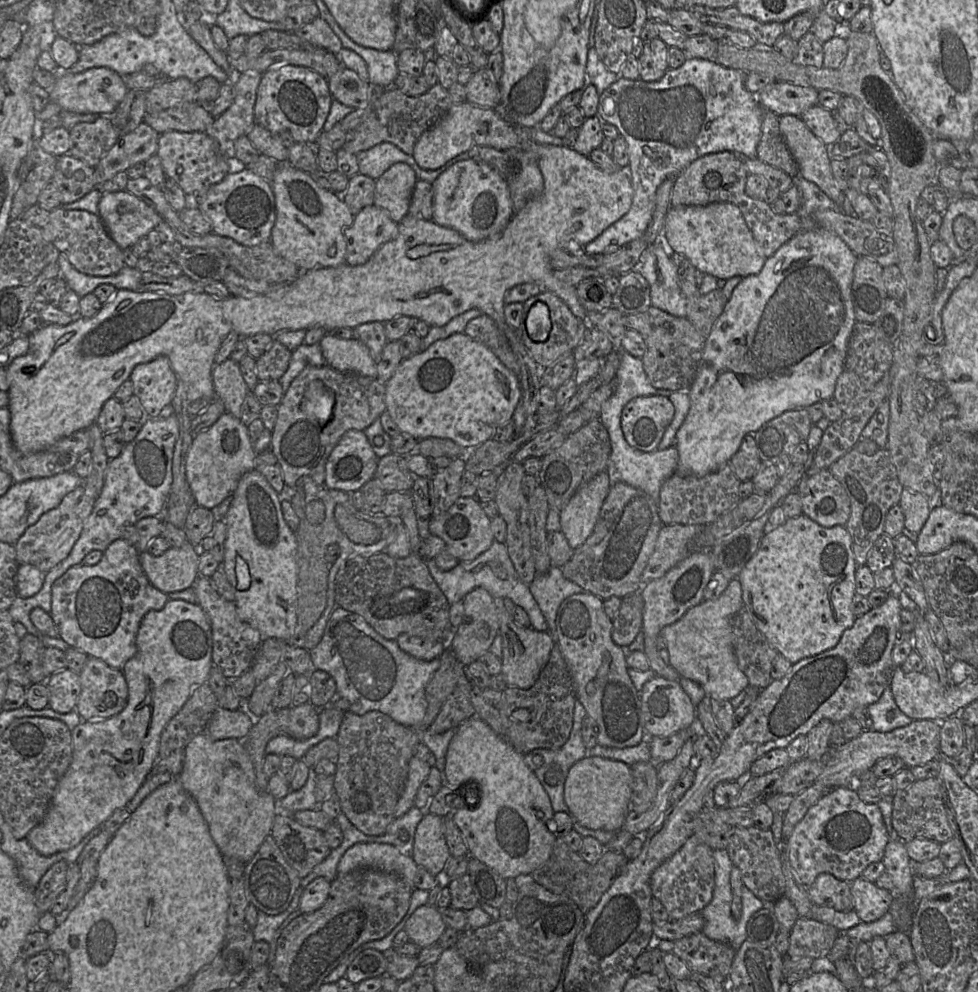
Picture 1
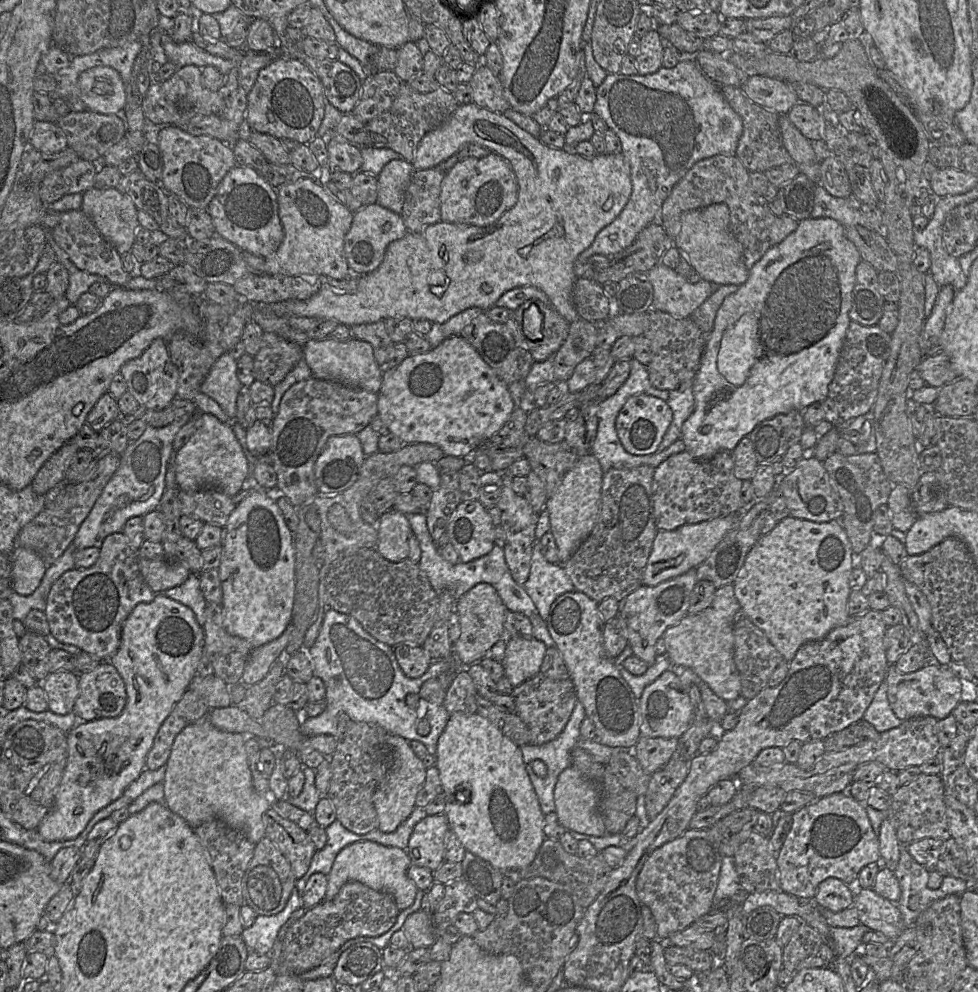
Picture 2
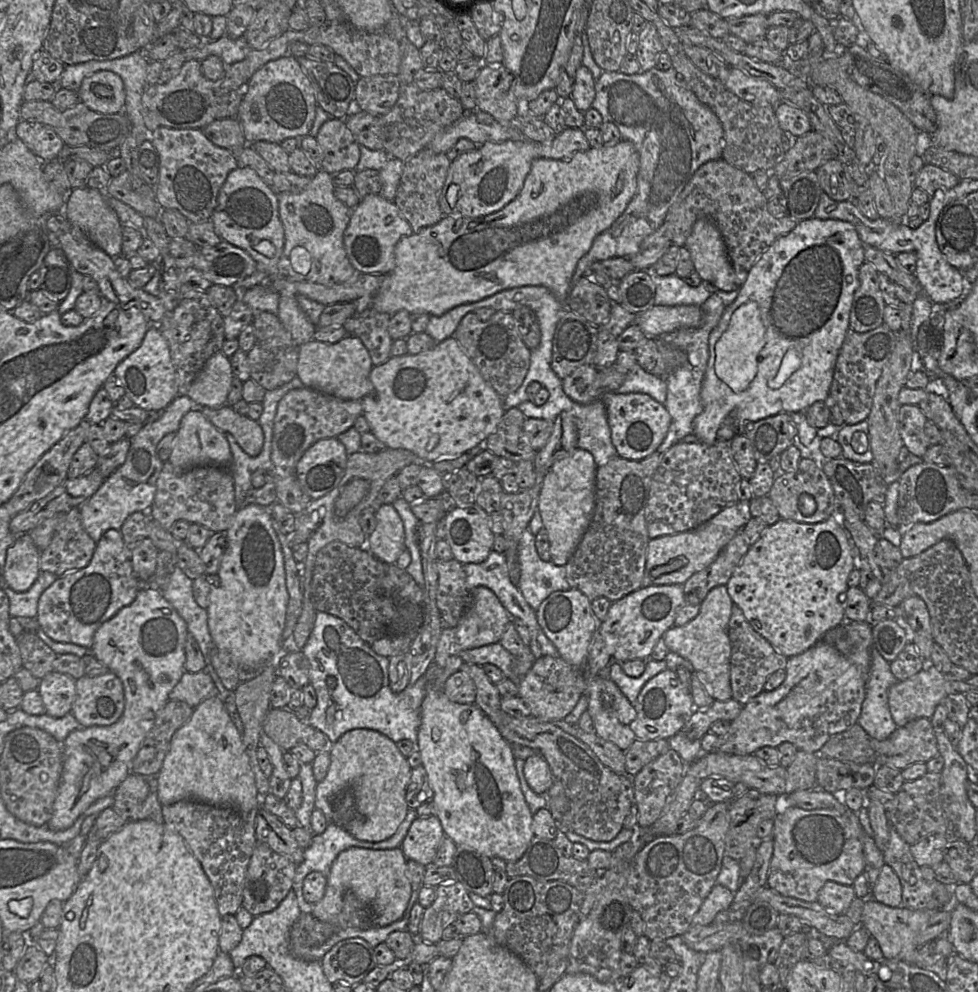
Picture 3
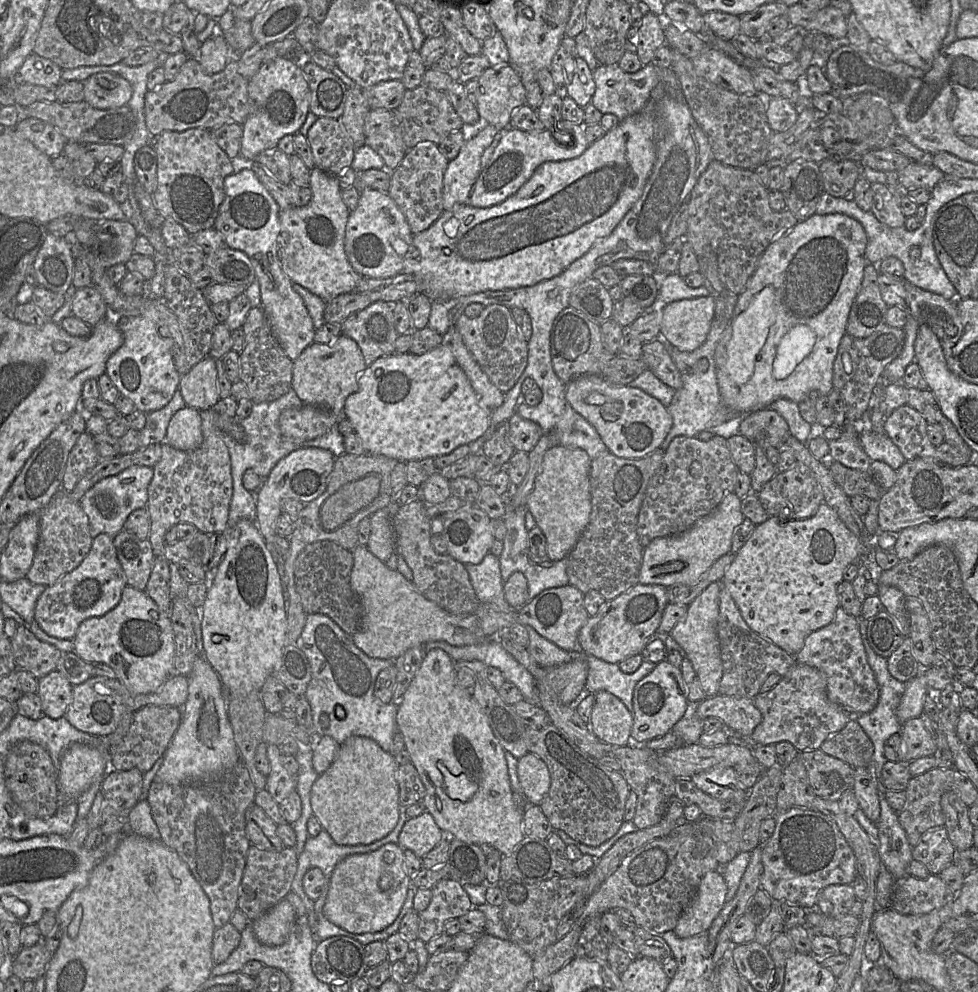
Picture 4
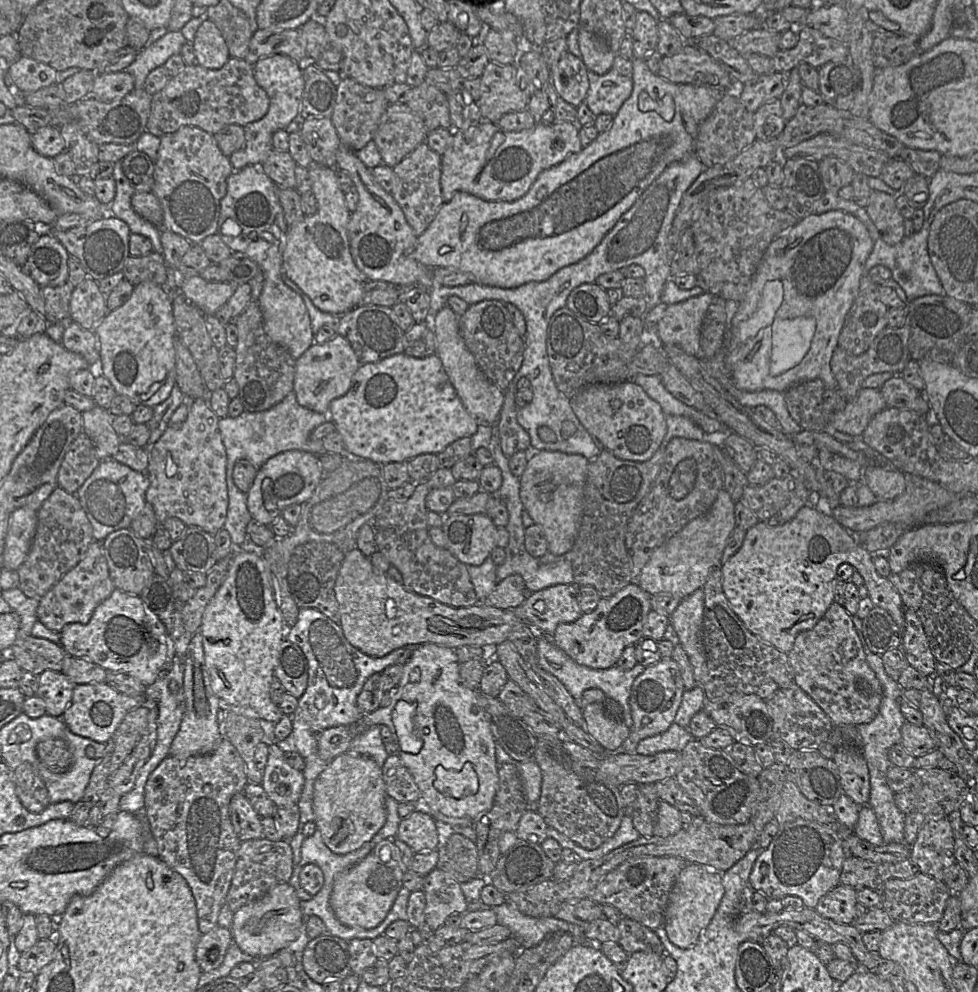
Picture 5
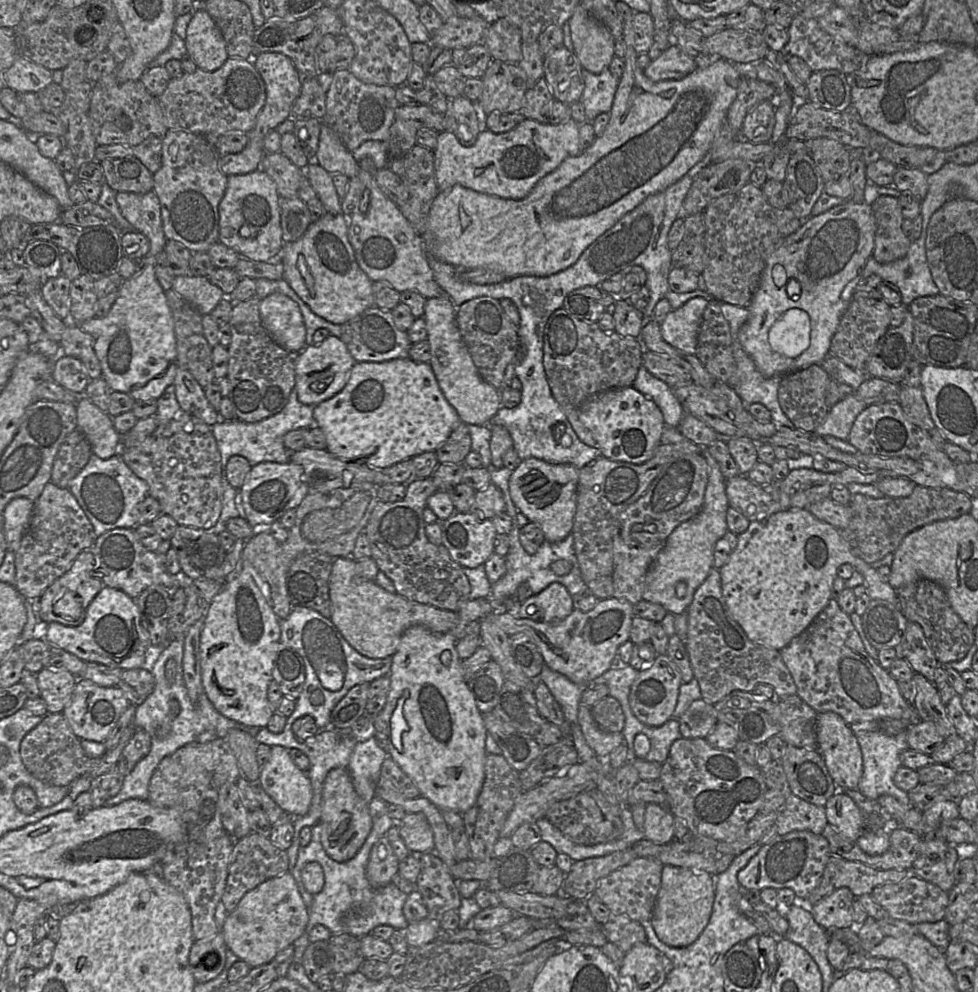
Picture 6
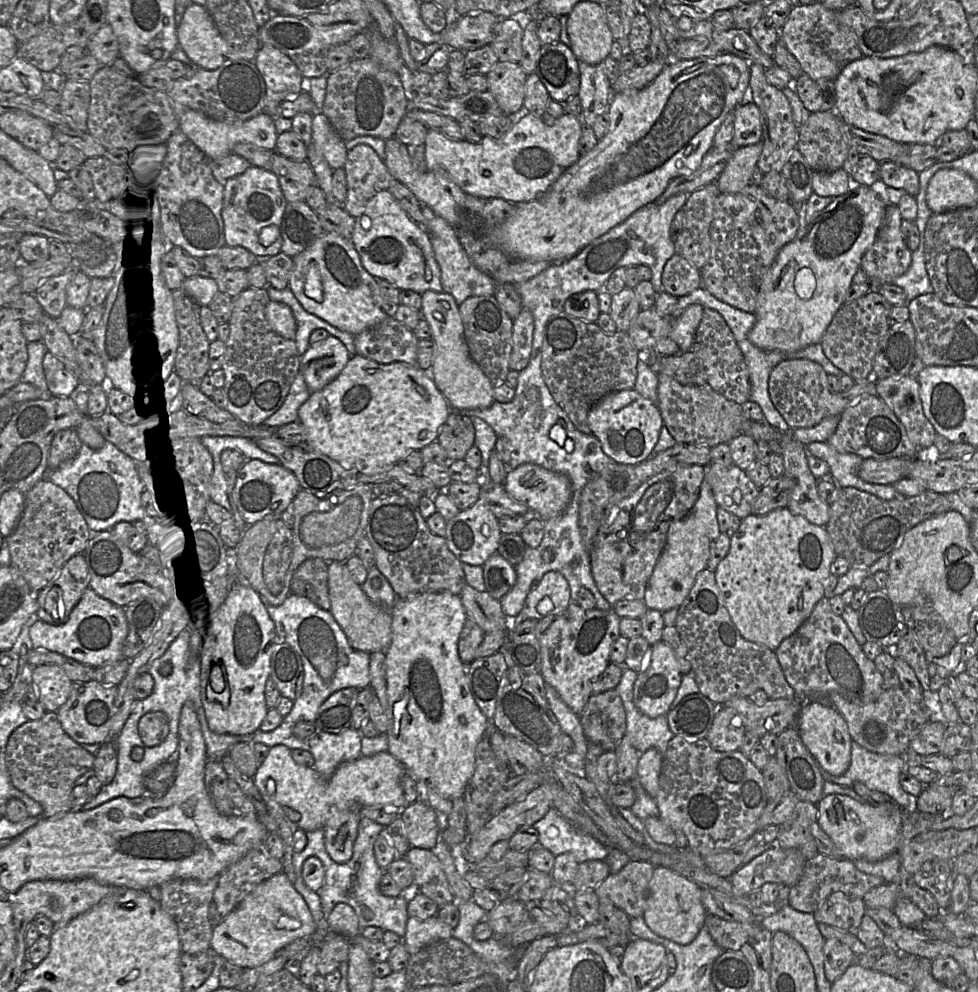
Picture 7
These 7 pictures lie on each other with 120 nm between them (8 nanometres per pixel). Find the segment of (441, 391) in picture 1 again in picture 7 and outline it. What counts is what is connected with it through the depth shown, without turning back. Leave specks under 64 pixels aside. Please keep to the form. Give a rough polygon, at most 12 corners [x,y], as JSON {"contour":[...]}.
{"contour":[[351,357],[299,408],[307,443],[372,475],[451,412],[417,365]]}

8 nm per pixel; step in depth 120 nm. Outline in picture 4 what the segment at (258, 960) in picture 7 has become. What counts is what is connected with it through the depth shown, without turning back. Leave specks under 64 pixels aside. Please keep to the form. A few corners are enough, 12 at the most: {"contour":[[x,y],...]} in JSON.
{"contour":[[284,898],[251,921],[259,942],[280,946],[296,924]]}

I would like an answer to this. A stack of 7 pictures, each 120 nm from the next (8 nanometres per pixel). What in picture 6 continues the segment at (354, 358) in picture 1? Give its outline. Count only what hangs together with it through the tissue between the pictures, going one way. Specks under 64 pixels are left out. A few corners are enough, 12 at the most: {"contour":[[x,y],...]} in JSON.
{"contour":[[333,335],[306,346],[295,370],[298,400],[338,394],[356,363]]}

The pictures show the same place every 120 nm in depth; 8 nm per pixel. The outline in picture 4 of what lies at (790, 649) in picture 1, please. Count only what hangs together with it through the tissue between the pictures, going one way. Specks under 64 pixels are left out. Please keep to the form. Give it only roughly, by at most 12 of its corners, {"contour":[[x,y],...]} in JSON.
{"contour":[[833,509],[757,525],[721,582],[789,655],[862,543]]}

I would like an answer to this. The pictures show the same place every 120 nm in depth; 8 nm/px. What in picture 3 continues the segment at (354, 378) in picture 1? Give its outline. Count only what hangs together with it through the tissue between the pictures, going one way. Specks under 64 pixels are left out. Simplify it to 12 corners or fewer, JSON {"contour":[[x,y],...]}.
{"contour":[[289,391],[274,419],[276,501],[294,514],[312,499],[297,464],[316,442],[363,416],[362,400]]}

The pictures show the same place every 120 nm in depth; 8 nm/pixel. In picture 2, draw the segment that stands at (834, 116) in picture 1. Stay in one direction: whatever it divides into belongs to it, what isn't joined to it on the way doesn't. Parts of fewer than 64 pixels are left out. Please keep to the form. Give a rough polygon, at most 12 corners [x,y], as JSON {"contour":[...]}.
{"contour":[[799,102],[786,115],[805,138],[822,140],[820,109]]}

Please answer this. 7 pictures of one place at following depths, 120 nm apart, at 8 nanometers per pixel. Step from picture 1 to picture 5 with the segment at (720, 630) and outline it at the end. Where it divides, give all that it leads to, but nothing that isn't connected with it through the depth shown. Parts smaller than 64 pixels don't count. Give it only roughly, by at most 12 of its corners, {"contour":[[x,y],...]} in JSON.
{"contour":[[696,590],[672,613],[696,685],[707,682],[701,640],[704,592]]}

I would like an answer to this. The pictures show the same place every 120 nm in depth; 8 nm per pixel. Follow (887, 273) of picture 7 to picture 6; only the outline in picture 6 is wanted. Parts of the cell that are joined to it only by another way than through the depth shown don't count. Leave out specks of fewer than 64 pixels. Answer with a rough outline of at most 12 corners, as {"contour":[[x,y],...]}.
{"contour":[[880,195],[872,257],[903,258],[911,241],[898,199]]}

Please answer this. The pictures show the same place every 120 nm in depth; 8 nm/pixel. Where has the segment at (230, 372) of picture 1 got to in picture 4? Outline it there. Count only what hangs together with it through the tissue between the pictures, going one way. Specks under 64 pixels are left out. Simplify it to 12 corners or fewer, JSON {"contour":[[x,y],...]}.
{"contour":[[208,356],[180,378],[187,406],[220,400],[216,361]]}

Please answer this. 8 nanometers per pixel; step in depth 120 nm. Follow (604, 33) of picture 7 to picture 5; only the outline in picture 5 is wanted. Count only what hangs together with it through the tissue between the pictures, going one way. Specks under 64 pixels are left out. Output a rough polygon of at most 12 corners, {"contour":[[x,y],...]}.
{"contour":[[579,28],[581,59],[589,71],[604,75],[615,53],[596,34]]}

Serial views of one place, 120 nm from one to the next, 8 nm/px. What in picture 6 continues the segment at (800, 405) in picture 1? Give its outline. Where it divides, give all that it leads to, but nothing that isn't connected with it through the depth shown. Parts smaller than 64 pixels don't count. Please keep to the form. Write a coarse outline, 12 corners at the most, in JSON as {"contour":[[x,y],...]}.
{"contour":[[871,205],[810,216],[738,332],[765,377],[821,364],[874,249]]}

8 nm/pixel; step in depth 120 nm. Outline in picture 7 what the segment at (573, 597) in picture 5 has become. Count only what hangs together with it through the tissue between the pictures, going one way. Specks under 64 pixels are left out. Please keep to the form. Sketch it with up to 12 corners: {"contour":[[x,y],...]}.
{"contour":[[549,571],[529,591],[512,625],[558,614],[571,602],[560,572]]}

